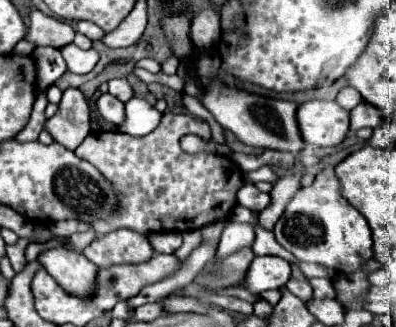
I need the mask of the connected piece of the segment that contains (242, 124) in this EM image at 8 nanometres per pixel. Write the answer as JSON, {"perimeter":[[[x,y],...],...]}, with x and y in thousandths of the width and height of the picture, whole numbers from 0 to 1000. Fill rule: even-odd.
{"perimeter":[[[533,257],[518,269],[513,324],[538,349],[538,361],[568,391],[583,398],[604,434],[634,446],[634,453],[664,453],[664,459],[710,459],[755,471],[770,459],[770,434],[755,404],[750,379],[750,318],[720,312],[720,306],[684,306],[664,294],[639,294],[604,281],[593,269],[573,269],[558,257]]]}

